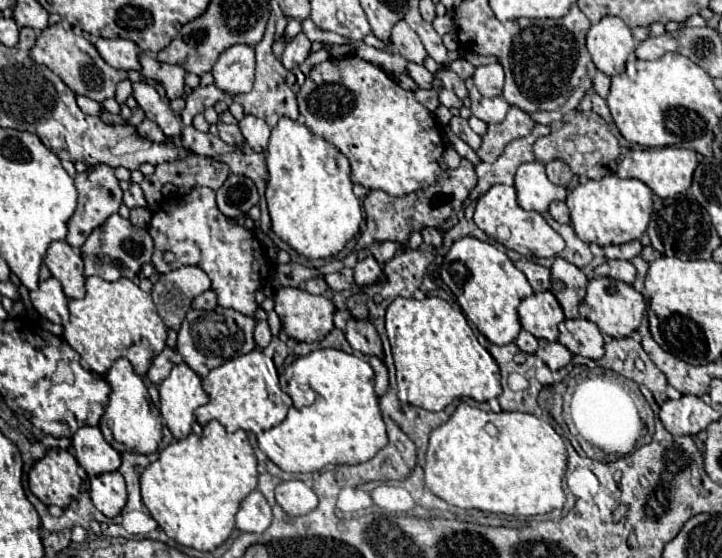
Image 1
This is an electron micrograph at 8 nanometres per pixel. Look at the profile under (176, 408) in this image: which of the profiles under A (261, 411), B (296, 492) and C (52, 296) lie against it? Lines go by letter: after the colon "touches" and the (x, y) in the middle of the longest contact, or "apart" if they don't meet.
A: touches (202, 404)
B: apart
C: apart

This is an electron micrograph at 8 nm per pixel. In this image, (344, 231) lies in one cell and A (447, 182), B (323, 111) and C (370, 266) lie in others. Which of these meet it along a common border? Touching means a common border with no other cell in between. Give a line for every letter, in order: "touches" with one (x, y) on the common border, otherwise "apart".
A: touches (362, 210)
B: touches (334, 146)
C: apart

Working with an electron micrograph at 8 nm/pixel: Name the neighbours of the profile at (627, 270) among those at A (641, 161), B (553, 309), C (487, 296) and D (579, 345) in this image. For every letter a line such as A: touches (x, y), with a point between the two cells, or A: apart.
A: apart
B: apart
C: apart
D: apart

